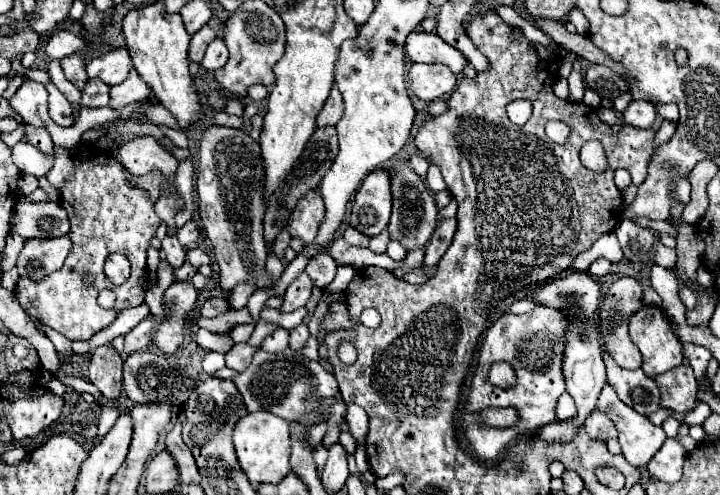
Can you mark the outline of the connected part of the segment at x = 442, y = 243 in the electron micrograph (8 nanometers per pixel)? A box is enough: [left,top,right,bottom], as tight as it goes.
[424,218,456,266]

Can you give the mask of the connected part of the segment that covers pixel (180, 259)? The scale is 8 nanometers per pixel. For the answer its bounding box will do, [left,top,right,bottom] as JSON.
[162,232,186,268]

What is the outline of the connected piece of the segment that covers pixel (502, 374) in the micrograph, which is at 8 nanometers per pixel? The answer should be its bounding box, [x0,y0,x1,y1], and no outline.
[488,362,516,388]

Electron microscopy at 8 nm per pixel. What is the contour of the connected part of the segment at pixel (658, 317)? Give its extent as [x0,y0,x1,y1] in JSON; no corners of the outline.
[630,306,682,378]

